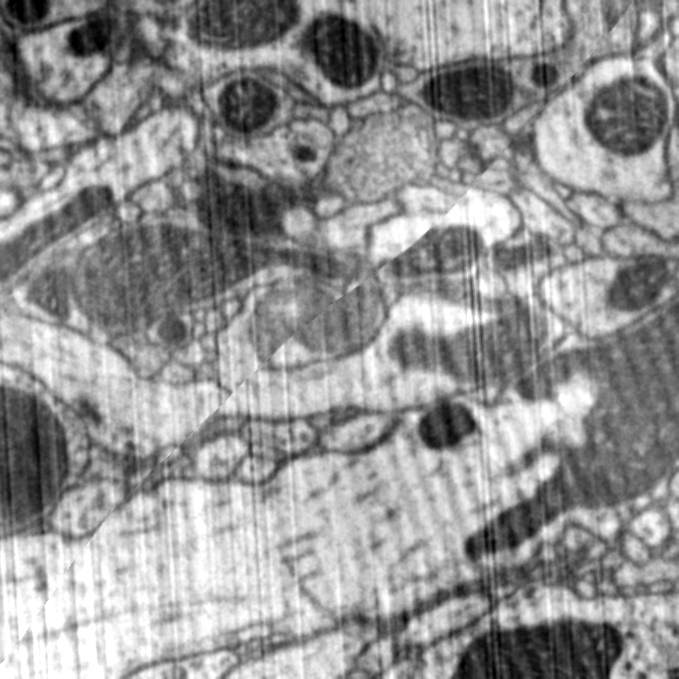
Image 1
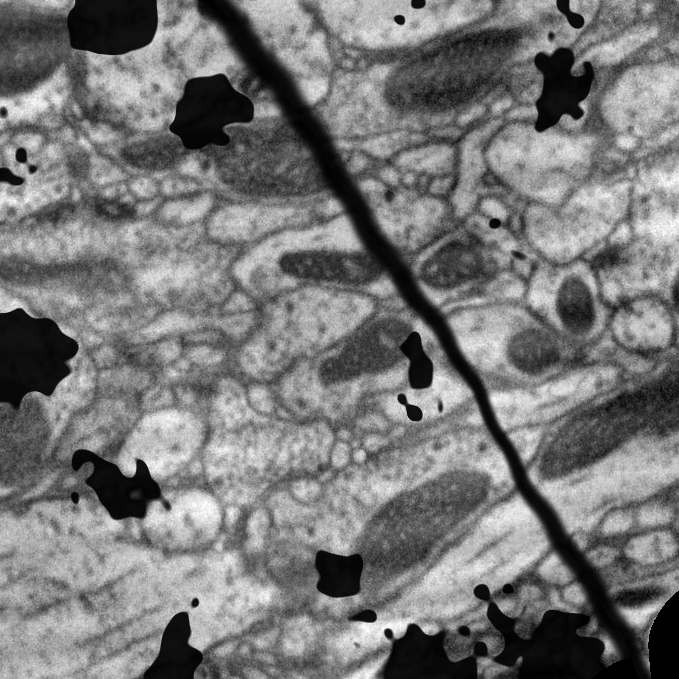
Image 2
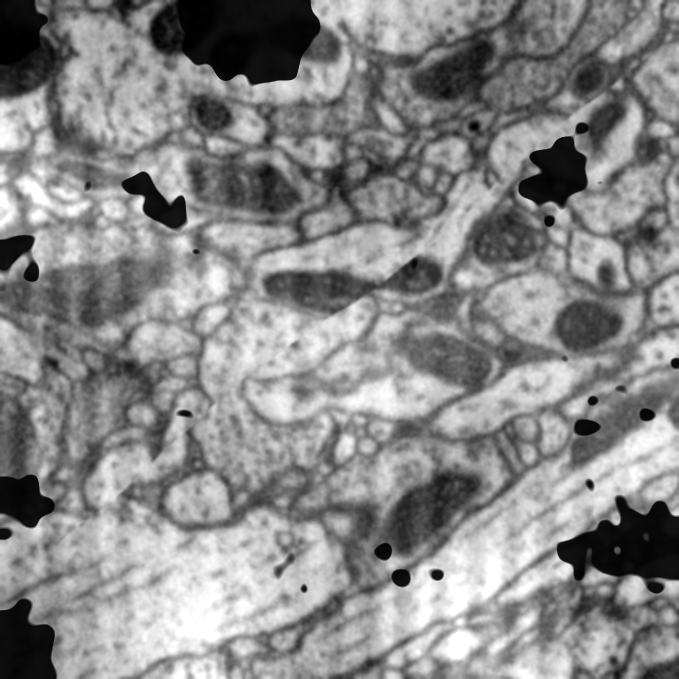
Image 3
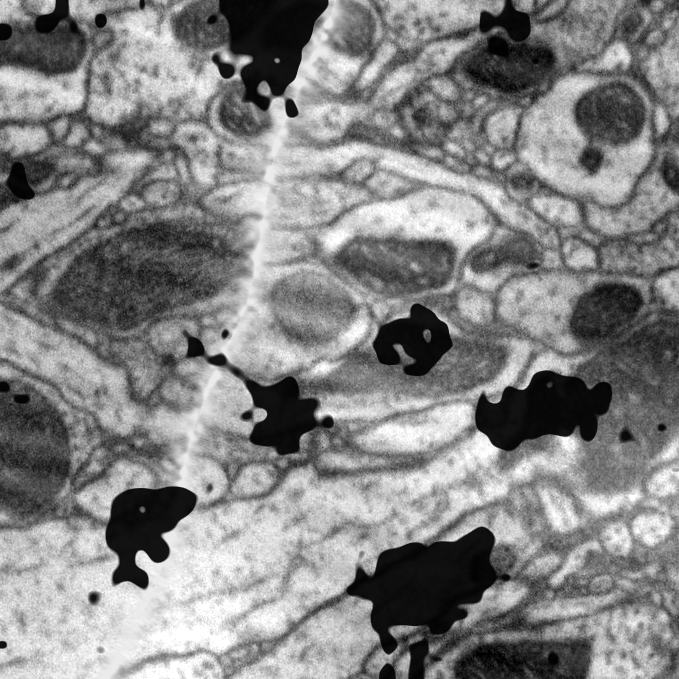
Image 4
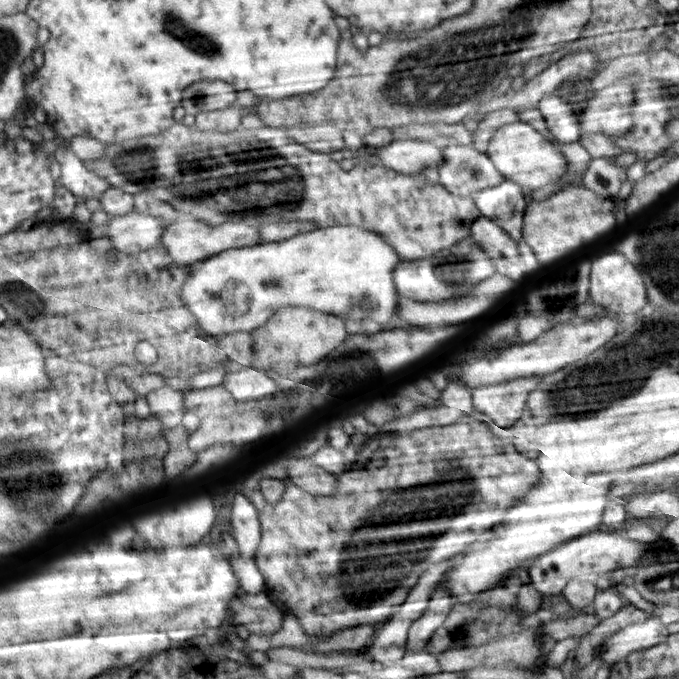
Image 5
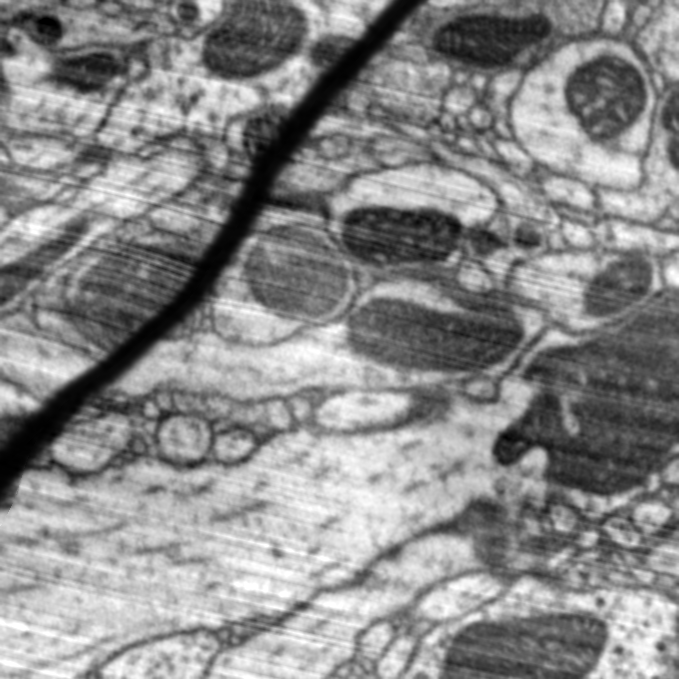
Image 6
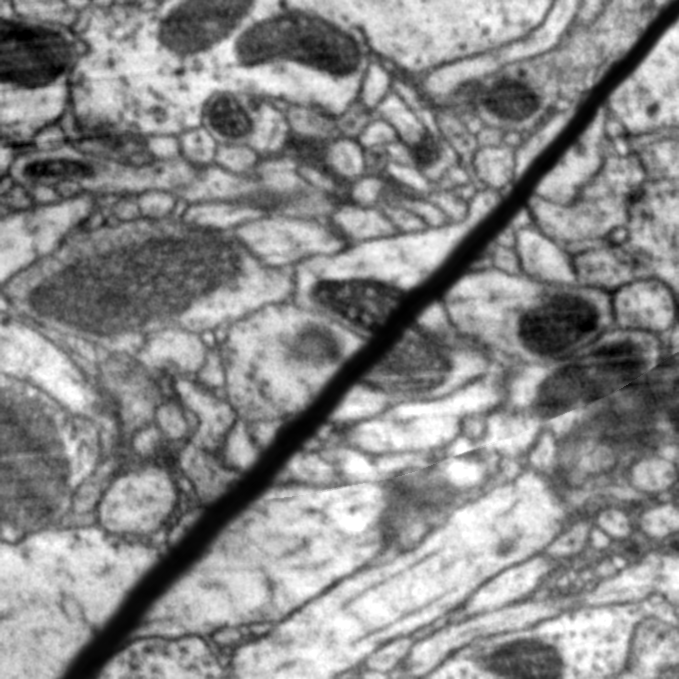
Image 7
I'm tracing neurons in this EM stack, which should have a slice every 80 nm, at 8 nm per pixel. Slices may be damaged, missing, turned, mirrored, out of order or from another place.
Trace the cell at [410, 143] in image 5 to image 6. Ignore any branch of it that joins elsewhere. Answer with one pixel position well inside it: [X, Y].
[499, 90]

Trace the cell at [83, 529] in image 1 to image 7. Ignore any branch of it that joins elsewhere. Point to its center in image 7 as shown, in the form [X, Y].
[139, 503]

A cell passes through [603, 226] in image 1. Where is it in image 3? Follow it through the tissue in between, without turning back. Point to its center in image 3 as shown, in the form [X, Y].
[549, 209]

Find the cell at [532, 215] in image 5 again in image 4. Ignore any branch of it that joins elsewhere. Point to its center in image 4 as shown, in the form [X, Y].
[671, 179]

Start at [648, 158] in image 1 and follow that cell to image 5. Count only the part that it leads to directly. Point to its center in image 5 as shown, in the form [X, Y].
[519, 154]

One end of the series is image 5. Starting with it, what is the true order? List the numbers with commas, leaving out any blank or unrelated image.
5, 2, 3, 7, 4, 6, 1

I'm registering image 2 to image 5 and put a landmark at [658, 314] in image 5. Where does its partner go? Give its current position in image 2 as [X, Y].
[678, 351]

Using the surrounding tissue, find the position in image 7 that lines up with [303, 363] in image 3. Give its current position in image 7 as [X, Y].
[296, 407]

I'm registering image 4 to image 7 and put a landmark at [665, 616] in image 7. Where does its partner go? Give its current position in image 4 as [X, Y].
[662, 622]

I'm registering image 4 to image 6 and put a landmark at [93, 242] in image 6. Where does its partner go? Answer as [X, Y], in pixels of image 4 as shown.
[93, 226]

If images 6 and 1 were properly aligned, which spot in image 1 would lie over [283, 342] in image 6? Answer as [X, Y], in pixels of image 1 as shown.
[312, 370]

